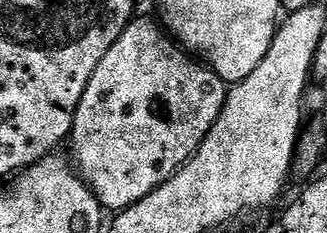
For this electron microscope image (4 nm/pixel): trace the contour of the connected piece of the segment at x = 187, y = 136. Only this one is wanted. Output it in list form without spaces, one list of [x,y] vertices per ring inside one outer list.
[[[140,17],[130,21],[123,35],[115,39],[111,51],[103,55],[103,63],[95,67],[95,75],[91,75],[91,83],[87,83],[87,91],[83,91],[73,116],[71,145],[73,141],[76,172],[105,211],[127,209],[174,177],[197,154],[197,148],[207,139],[207,131],[211,131],[225,106],[226,82],[178,47],[156,20]]]

